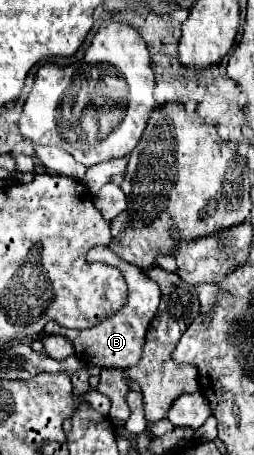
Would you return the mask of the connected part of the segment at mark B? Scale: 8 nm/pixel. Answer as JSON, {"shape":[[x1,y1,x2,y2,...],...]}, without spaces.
{"shape":[[101,246,99,248,93,248,89,252,89,260,91,262,105,262,105,264,111,264,111,266,115,266,115,268,121,270,121,274,123,274,123,278,125,278,125,282,129,286,129,302,115,316,99,322,97,326,93,326,89,330,69,330,65,326,59,326,57,322,47,322,45,330,49,334,67,336,73,342,73,346,75,346,75,356,81,362,89,364,89,366,115,366,115,368,131,368,131,366,137,366,139,364,139,358,143,354,143,342,145,342,147,326,149,326,149,322,155,316,155,310,159,306,161,290,137,266,123,262,111,250,103,250]]}

